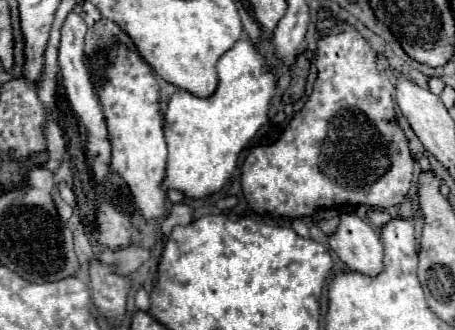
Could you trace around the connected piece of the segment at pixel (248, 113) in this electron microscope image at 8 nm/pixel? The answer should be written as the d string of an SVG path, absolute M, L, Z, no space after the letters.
M242 37L216 63L218 87L214 95L202 99L178 89L170 97L164 129L168 143L166 189L180 189L186 197L200 199L224 187L244 147L268 119L268 105L276 93L278 75L274 67L264 71L262 65L264 53L248 37Z

